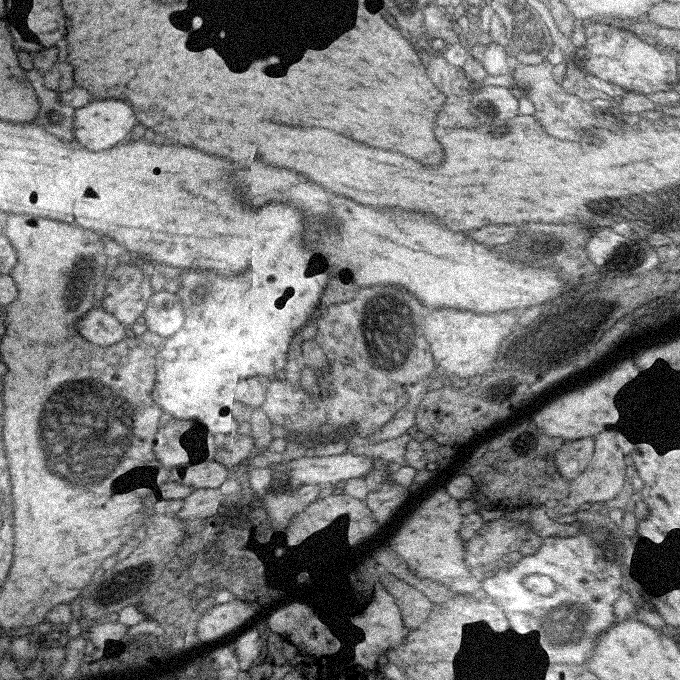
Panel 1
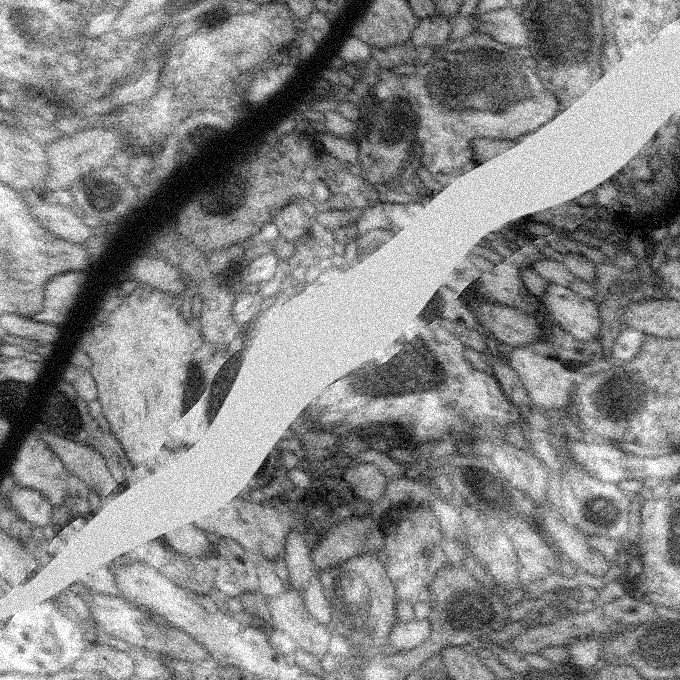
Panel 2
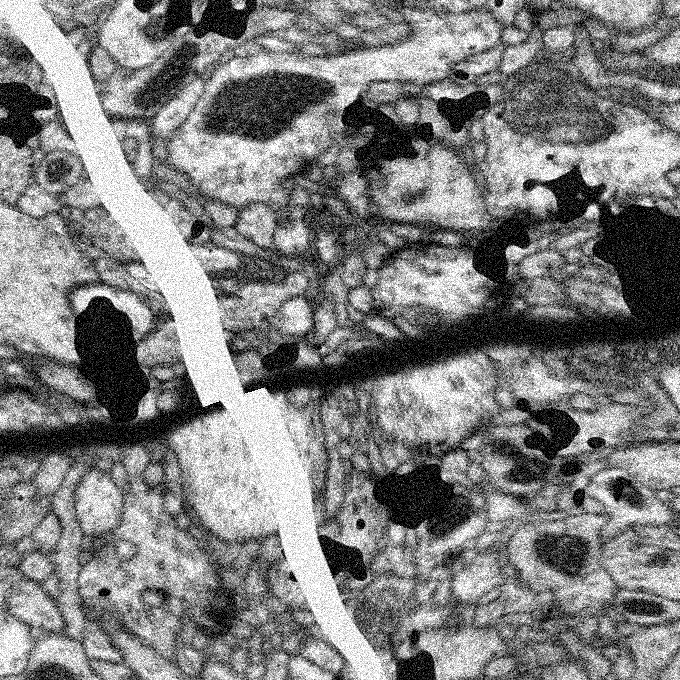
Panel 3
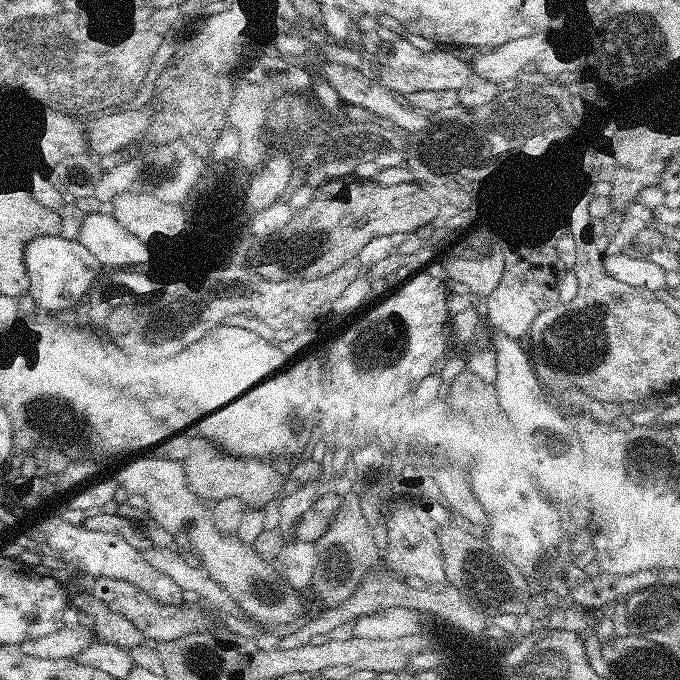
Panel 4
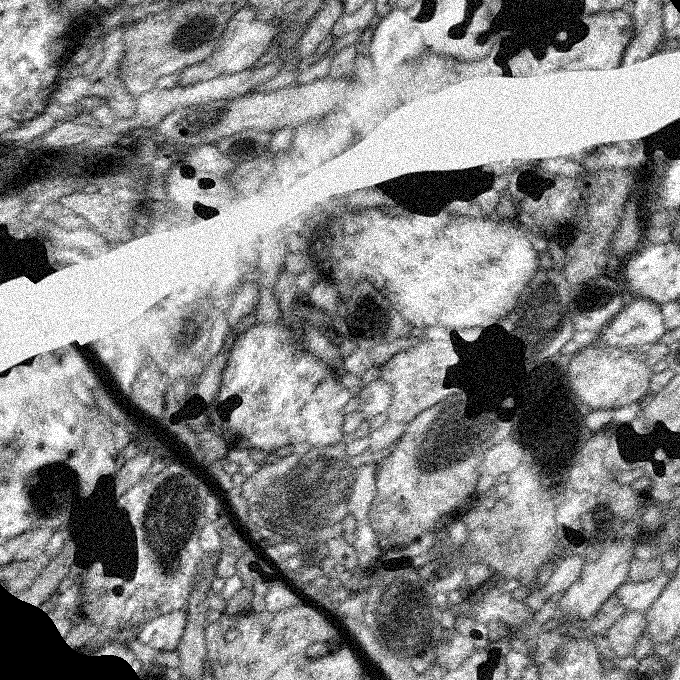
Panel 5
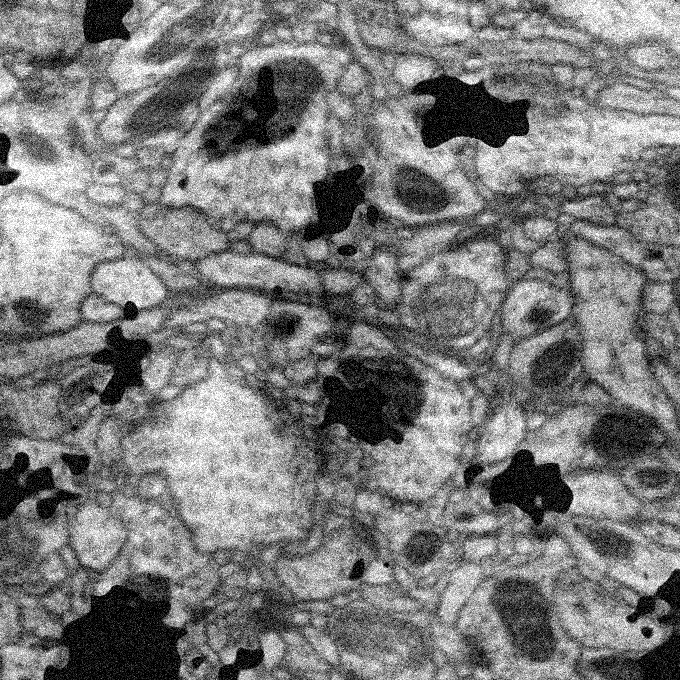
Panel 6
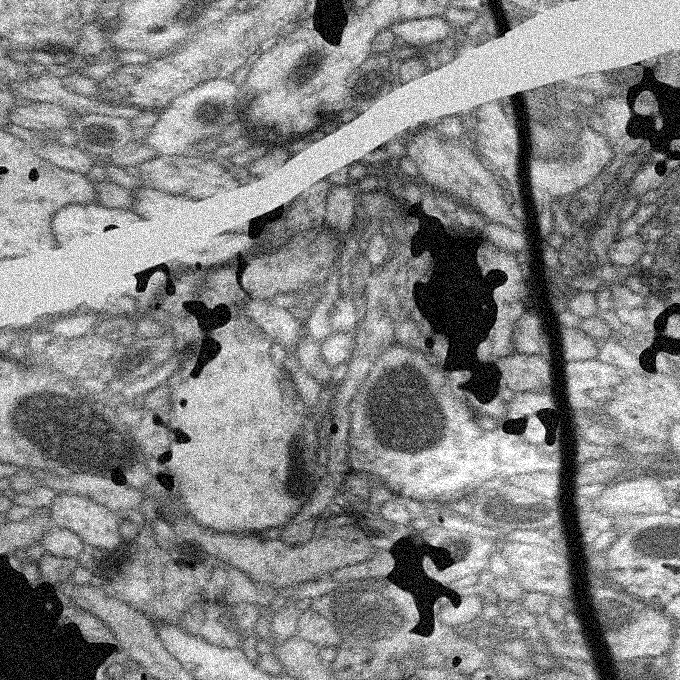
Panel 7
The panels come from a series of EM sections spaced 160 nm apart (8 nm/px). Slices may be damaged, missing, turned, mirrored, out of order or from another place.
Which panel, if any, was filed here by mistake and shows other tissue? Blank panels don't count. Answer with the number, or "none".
1

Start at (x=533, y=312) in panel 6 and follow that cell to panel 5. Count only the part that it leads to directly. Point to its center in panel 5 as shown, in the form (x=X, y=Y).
(x=167, y=633)

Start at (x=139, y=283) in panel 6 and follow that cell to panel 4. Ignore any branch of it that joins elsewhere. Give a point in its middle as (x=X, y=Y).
(x=59, y=269)

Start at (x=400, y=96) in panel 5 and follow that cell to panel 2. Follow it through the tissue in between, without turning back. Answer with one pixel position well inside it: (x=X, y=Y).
(x=11, y=397)

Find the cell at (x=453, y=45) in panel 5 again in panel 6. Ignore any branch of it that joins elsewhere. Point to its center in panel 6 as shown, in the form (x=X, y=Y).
(x=97, y=539)

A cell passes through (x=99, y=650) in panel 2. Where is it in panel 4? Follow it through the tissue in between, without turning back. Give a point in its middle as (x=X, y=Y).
(x=70, y=641)

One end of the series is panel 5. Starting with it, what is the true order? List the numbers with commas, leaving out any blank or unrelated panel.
5, 4, 2, 7, 3, 6

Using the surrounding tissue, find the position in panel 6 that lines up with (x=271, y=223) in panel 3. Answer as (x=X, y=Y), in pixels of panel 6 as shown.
(x=285, y=225)

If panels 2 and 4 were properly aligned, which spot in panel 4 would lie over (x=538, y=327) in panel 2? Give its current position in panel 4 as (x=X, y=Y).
(x=512, y=278)

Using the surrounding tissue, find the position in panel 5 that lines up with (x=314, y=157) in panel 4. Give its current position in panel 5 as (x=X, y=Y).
(x=490, y=508)

